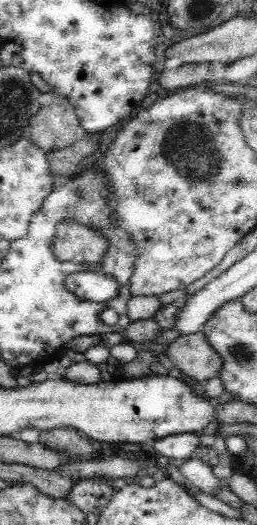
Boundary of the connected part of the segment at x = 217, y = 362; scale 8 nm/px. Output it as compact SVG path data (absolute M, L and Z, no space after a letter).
M204 331L180 335L168 344L165 355L171 362L169 367L180 369L182 373L188 375L190 379L198 381L199 384L200 382L207 382L217 377L222 366L222 357L212 349L212 346L208 343L208 339L206 339L206 335L204 335Z

